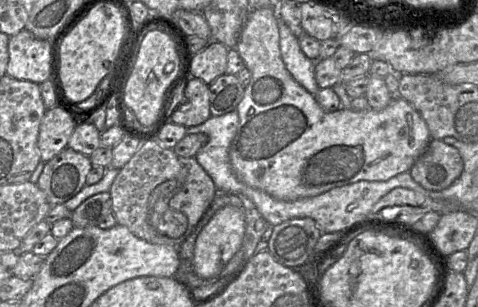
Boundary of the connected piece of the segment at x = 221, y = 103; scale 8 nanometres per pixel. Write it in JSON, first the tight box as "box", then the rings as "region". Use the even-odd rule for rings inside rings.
{"box":[209,74,245,116],"region":[[[223,74],[209,84],[210,111],[221,116],[235,110],[243,98],[245,87],[236,75]]]}

